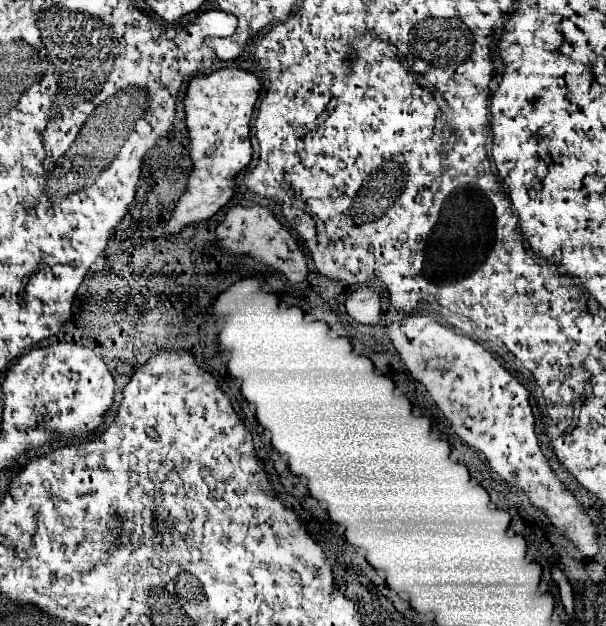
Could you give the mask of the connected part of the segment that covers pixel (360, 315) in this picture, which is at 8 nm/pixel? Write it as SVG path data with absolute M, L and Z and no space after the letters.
M363 285L347 295L347 313L357 323L379 323L381 291L375 285Z

